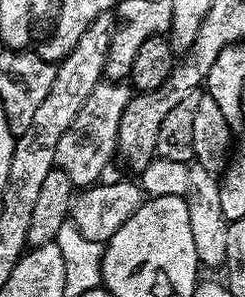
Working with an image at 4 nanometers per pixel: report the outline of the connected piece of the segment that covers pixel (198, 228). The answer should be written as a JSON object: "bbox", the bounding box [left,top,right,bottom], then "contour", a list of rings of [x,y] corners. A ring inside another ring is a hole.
{"bbox":[139,158,229,268],"contour":[[[156,158],[151,161],[151,165],[147,165],[147,169],[139,173],[139,182],[142,191],[149,197],[187,196],[191,233],[198,262],[204,268],[220,268],[225,261],[229,221],[223,217],[223,209],[219,205],[218,176],[207,173],[207,169],[203,169],[203,165],[196,162],[190,166],[188,163]]]}

